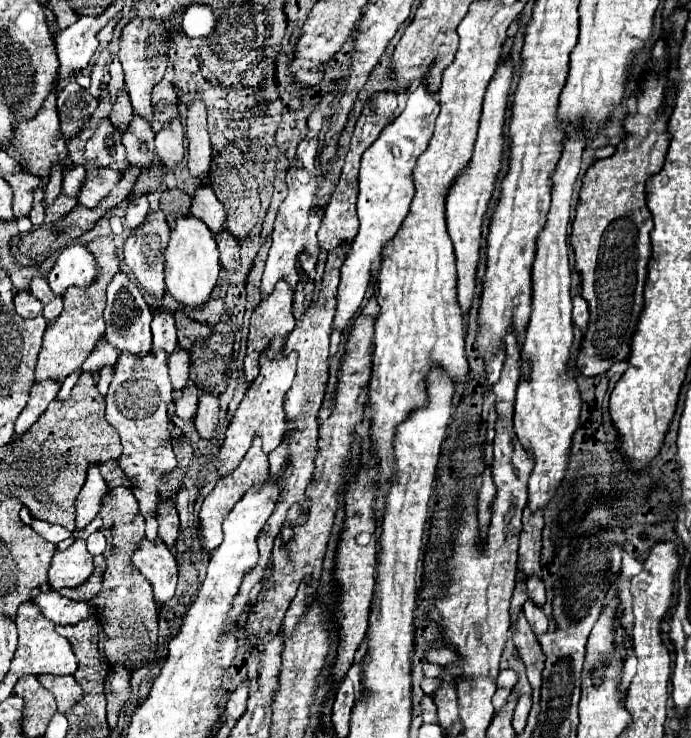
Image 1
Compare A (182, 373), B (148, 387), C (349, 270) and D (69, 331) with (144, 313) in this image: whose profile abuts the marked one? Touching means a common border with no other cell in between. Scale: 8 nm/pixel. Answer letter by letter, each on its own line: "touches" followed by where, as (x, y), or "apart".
A: apart
B: touches (135, 355)
C: apart
D: touches (105, 302)

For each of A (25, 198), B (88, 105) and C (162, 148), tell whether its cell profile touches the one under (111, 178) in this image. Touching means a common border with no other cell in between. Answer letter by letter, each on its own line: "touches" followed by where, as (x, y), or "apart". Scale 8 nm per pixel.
A: apart
B: apart
C: apart

